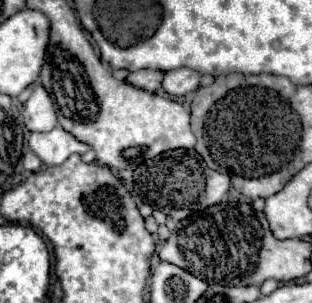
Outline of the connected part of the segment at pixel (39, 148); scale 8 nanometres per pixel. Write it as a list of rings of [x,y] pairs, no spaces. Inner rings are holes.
[[[62,126],[44,134],[30,134],[28,146],[46,166],[62,164],[70,154],[84,154],[88,150],[86,144],[78,144],[78,140],[74,140]]]

